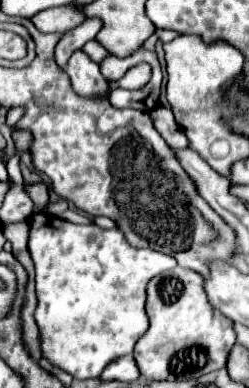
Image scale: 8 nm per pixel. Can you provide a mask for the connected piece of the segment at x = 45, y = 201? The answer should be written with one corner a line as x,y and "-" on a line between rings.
39,182
39,184
25,184
27,194
31,196
33,204
35,204
35,212
47,212
49,206
49,188
47,184

